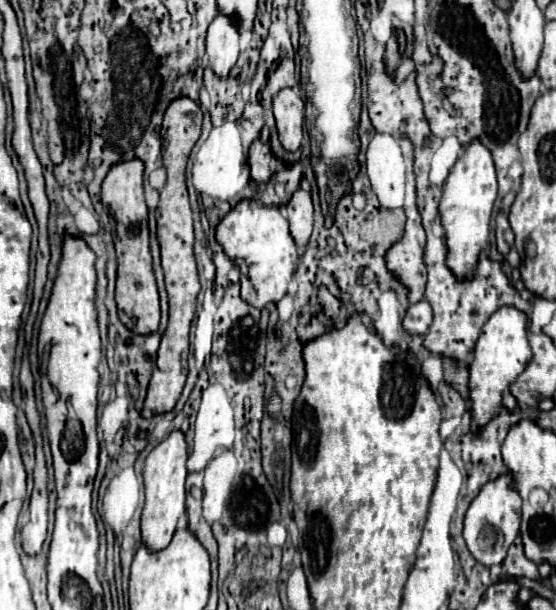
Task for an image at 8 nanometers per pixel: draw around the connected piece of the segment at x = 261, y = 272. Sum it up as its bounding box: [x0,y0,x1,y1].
[215,200,299,308]

